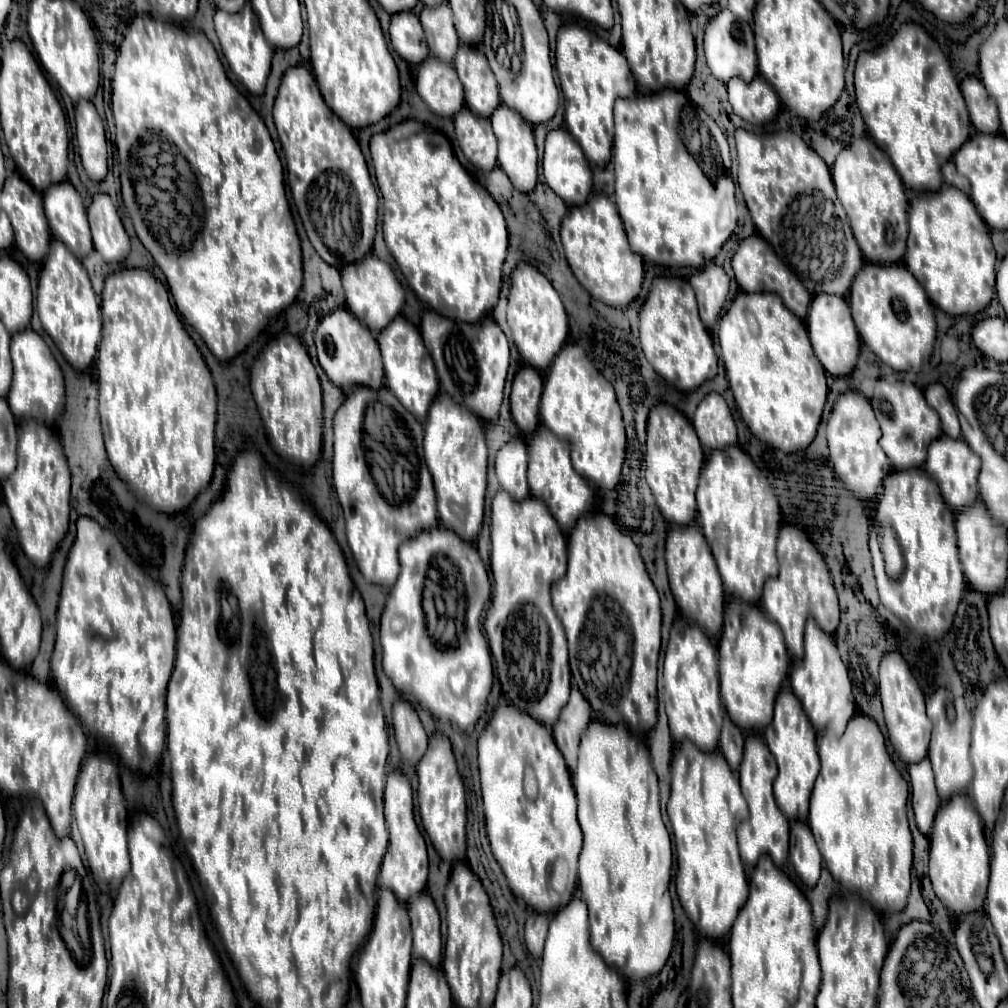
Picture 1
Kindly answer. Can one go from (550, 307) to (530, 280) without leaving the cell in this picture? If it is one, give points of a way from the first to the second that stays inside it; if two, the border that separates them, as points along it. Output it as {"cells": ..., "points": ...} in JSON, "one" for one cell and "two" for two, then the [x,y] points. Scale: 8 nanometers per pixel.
{"cells":"one","points":[[549,308]]}

